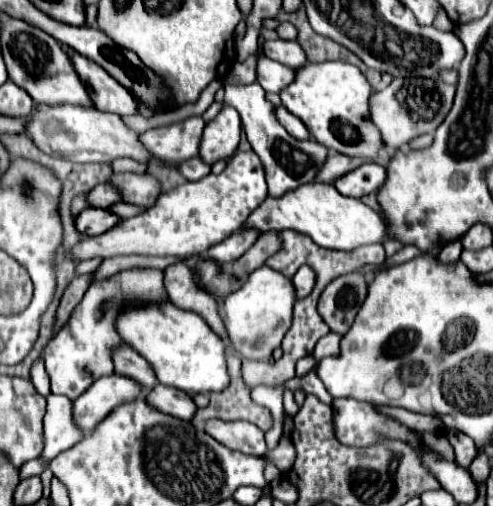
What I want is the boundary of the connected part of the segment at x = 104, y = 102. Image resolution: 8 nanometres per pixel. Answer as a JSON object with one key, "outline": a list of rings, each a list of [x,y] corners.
{"outline":[[[64,47],[64,49],[66,53],[70,53],[74,71],[82,79],[96,109],[116,113],[116,115],[138,115],[134,97],[118,81],[114,81],[114,77],[110,77],[94,61],[82,57],[80,53],[74,53],[74,49],[70,47]]]}

